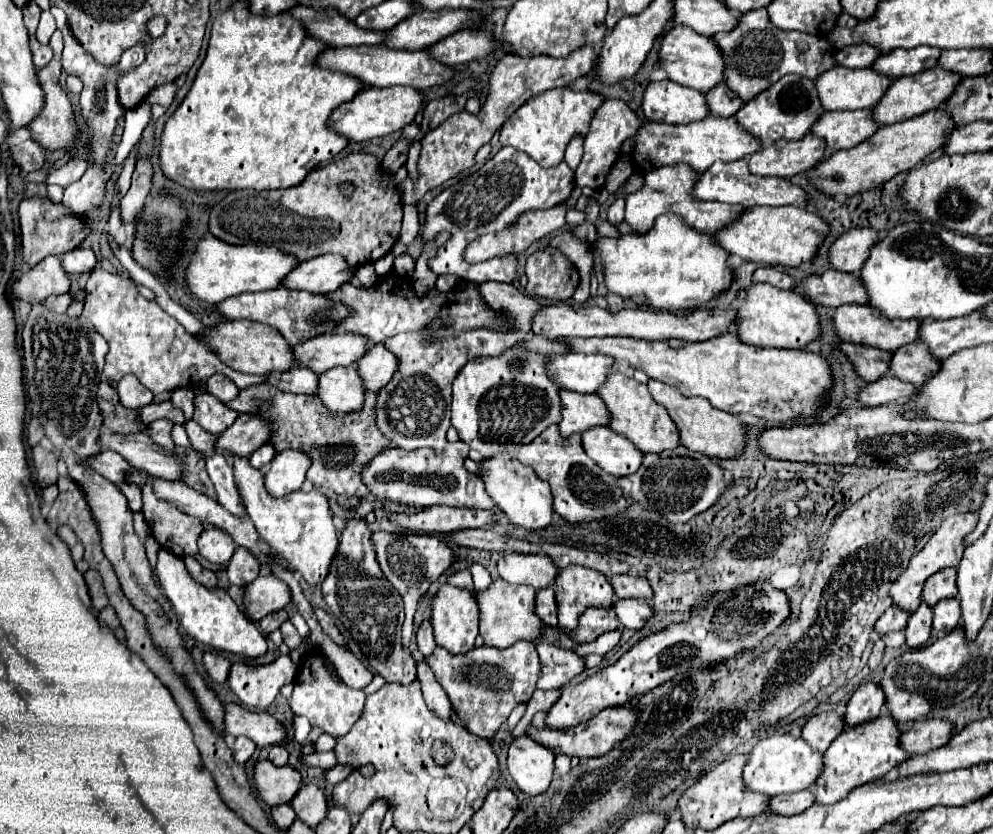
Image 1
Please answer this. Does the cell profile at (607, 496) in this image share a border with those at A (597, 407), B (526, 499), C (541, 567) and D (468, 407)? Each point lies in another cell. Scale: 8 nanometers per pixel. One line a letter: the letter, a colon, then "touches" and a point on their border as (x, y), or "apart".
A: touches (565, 436)
B: touches (539, 477)
C: apart
D: touches (533, 438)

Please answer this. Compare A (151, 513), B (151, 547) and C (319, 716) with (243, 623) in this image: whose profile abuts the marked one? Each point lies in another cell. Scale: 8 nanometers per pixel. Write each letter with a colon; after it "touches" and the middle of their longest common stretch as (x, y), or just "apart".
A: touches (172, 553)
B: touches (157, 557)
C: apart

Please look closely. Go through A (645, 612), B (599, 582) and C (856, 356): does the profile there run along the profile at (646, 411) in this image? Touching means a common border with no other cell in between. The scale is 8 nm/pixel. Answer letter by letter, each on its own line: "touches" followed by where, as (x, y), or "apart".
A: apart
B: apart
C: apart

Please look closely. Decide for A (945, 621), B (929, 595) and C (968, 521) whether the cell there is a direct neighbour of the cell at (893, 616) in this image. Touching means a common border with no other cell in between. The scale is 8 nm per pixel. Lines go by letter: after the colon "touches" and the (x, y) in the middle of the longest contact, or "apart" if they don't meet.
A: apart
B: apart
C: touches (902, 608)

